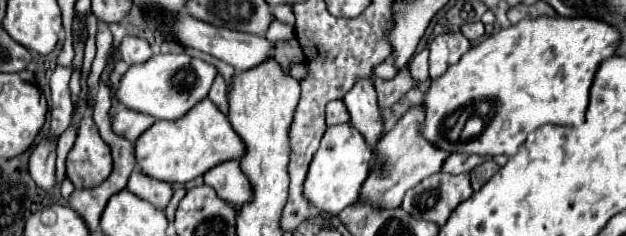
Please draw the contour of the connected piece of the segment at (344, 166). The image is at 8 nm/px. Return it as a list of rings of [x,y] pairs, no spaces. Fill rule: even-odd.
[[[351,124],[329,126],[321,140],[319,150],[315,152],[315,156],[309,164],[307,180],[303,182],[305,200],[311,202],[313,208],[317,208],[325,214],[339,216],[339,212],[343,208],[357,202],[359,190],[371,168],[371,158],[373,158],[373,152],[357,128],[353,128]]]

